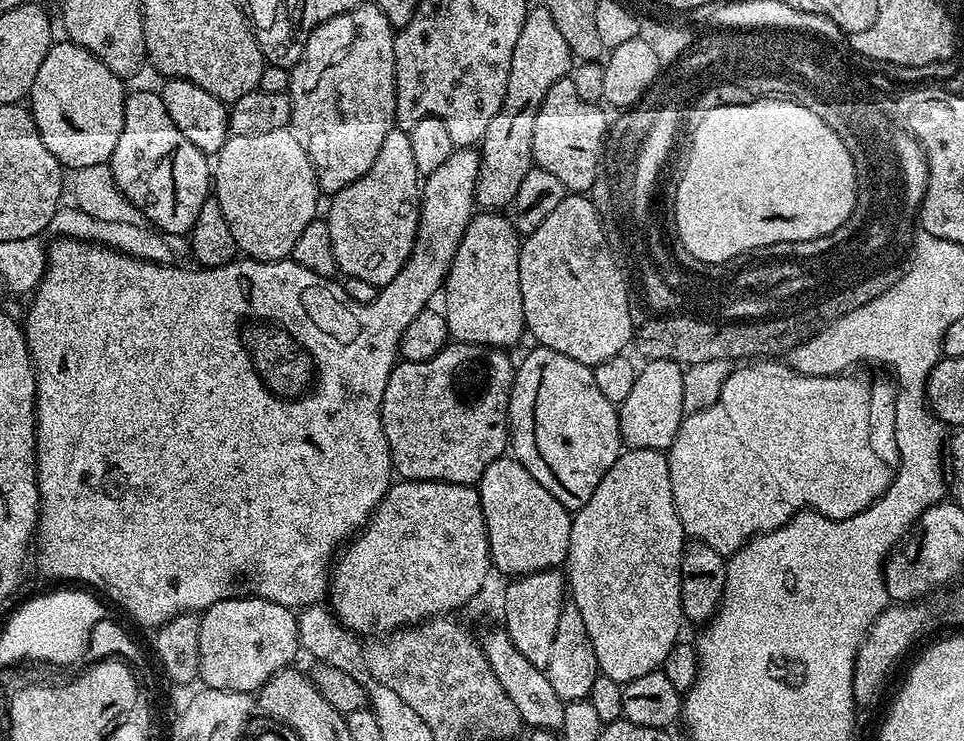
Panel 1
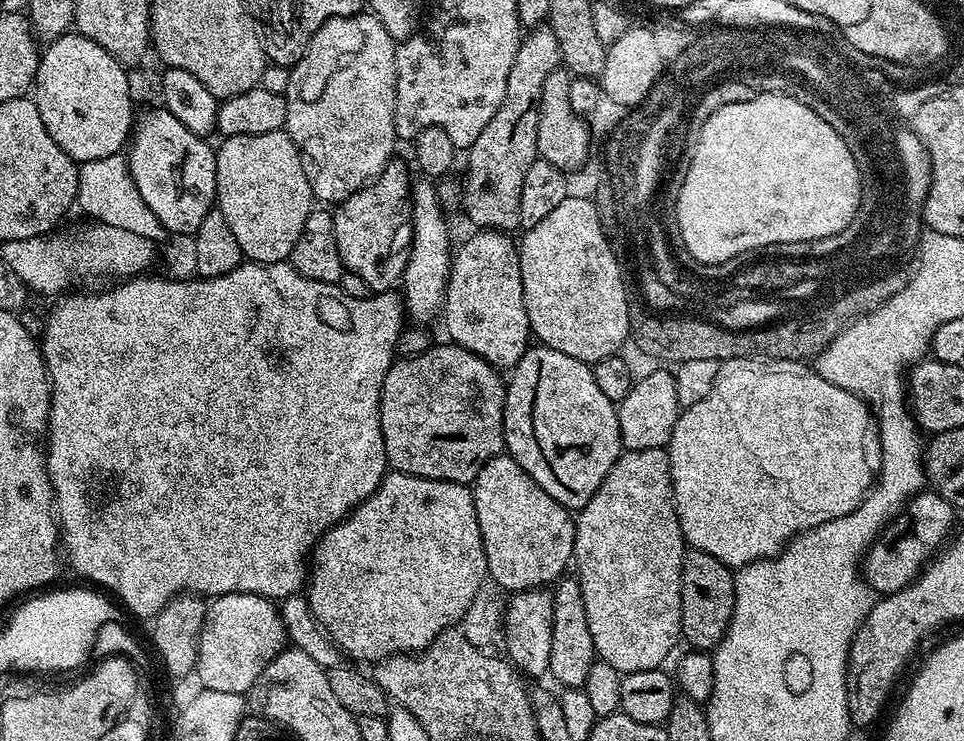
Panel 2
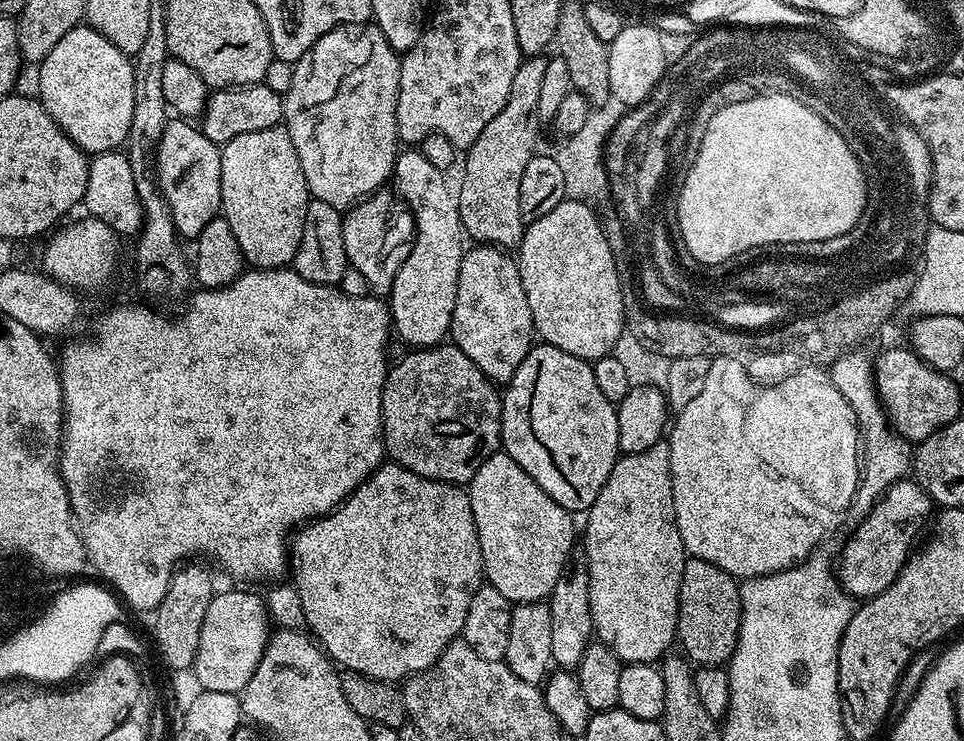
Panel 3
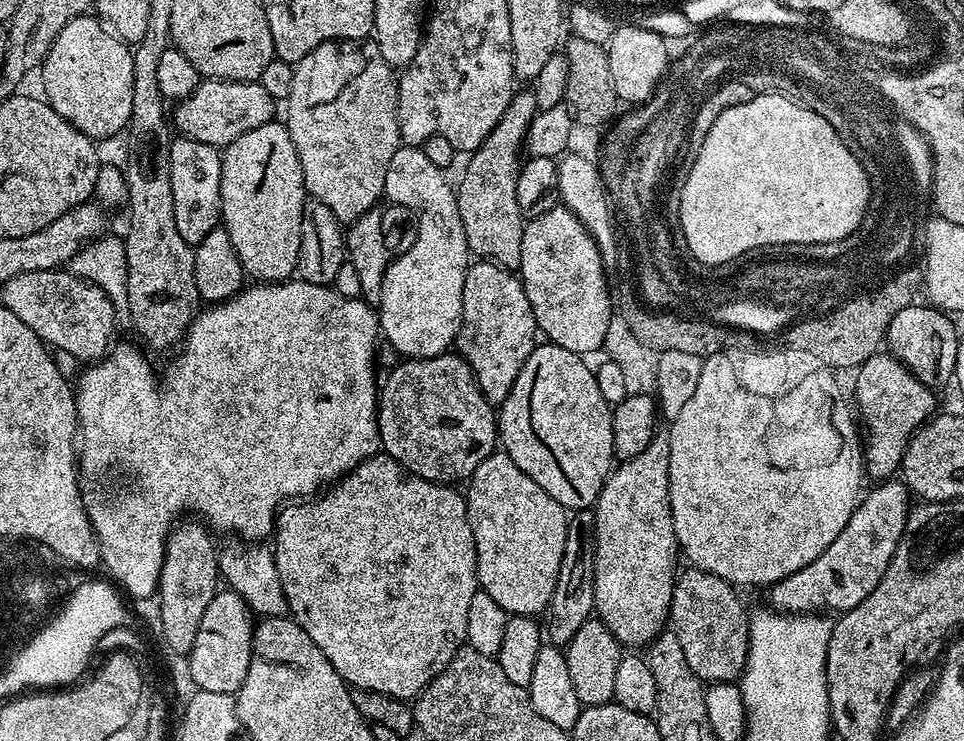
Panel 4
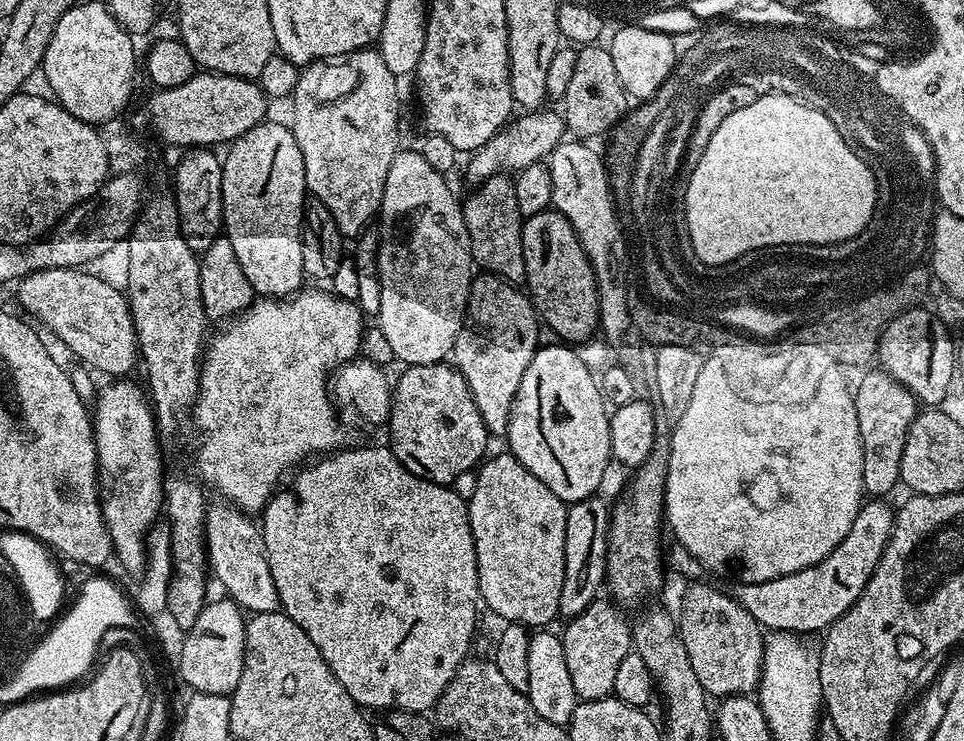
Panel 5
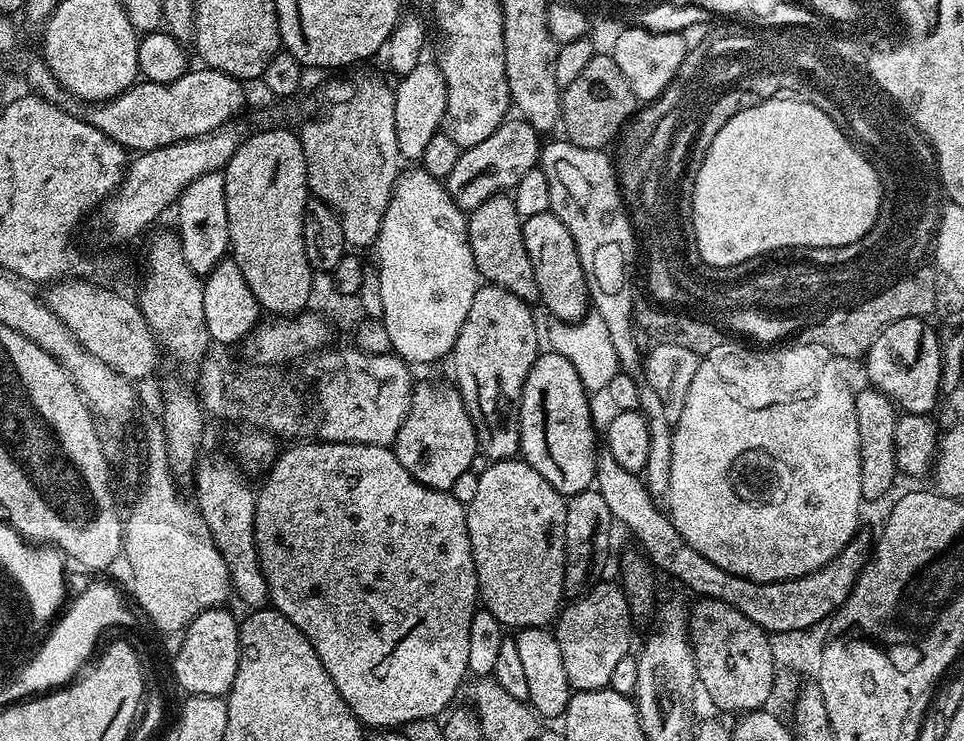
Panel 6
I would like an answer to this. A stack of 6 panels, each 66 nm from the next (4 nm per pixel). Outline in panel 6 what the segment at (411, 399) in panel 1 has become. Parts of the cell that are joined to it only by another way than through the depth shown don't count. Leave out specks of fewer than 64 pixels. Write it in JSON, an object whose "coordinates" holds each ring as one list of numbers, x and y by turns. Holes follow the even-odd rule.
{"coordinates":[[451,383,420,384,412,389,410,410,396,435,394,451,398,462,418,482,443,492,455,489,455,484,468,472,478,457,476,426]]}

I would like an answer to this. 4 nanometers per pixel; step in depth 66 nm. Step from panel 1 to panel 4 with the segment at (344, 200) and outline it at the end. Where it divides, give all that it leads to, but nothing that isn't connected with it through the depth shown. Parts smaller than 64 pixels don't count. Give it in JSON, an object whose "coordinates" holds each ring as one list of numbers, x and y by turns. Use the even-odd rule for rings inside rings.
{"coordinates":[[380,206,372,208,346,228,346,260,354,266,354,270,358,270,358,278,362,278,363,299,369,302,379,301,383,278,392,260,410,250,416,241,415,231,410,230,414,214,409,208,392,206,389,212,383,212,382,209]]}

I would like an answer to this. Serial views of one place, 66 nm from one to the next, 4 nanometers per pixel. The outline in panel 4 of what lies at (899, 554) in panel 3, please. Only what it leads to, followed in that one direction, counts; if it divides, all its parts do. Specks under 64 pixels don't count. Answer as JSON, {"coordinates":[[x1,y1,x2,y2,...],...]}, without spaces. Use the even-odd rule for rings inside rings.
{"coordinates":[[889,478,875,485,872,493,865,495,850,514,850,522,842,526,842,534,802,570,782,578,771,585,767,603,772,611,785,614,816,614,820,608,829,608,835,614,850,611,866,594,878,586,890,558,904,533,910,511,910,493,899,479]]}

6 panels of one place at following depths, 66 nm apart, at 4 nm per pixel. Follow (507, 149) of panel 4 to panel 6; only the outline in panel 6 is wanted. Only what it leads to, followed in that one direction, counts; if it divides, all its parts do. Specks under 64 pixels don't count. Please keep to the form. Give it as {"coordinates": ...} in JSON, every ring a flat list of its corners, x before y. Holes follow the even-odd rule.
{"coordinates":[[501,194,486,198,474,211,467,213,470,250,474,254,474,266,480,272,481,281,510,290,518,298,529,302,540,299,538,282,534,282,534,266,530,254,526,254,522,217,514,206,511,195]]}

